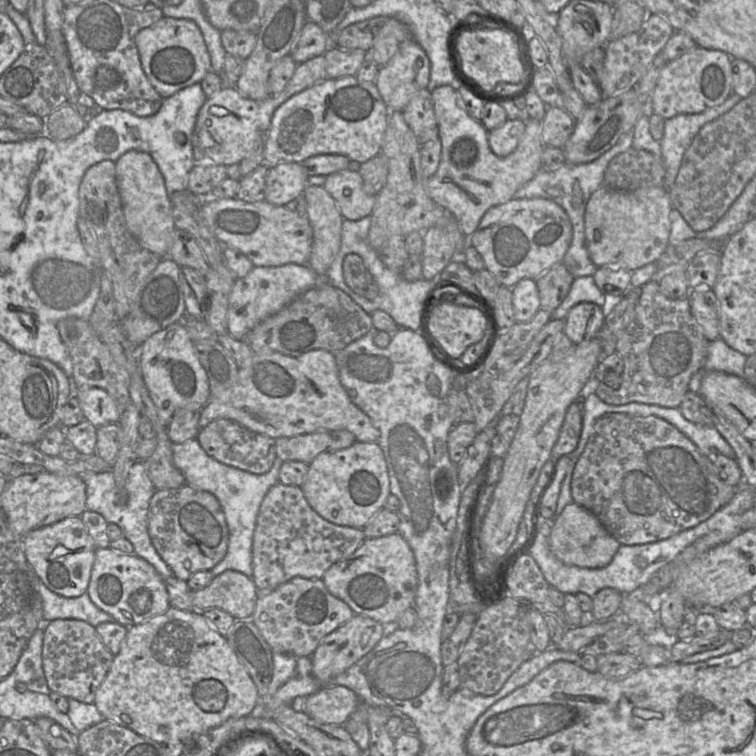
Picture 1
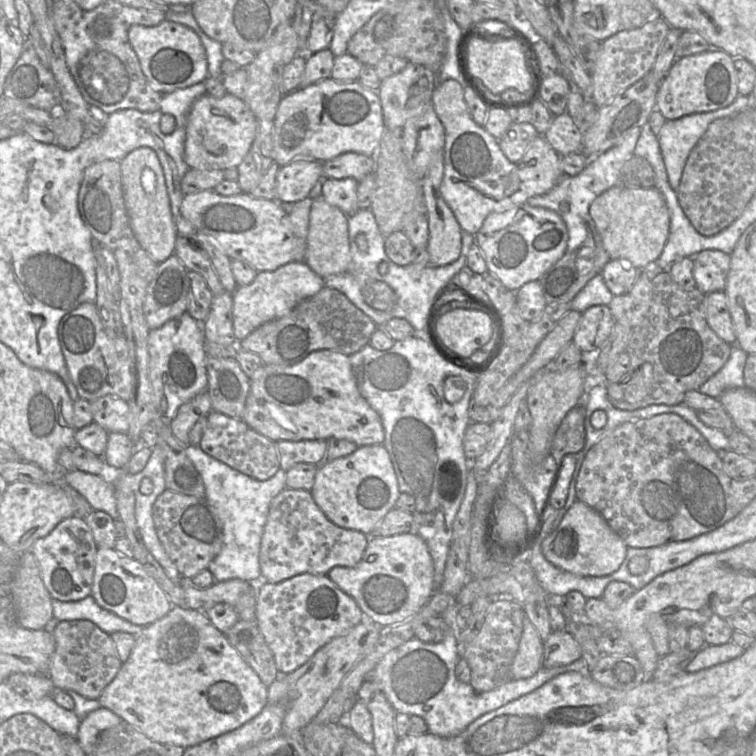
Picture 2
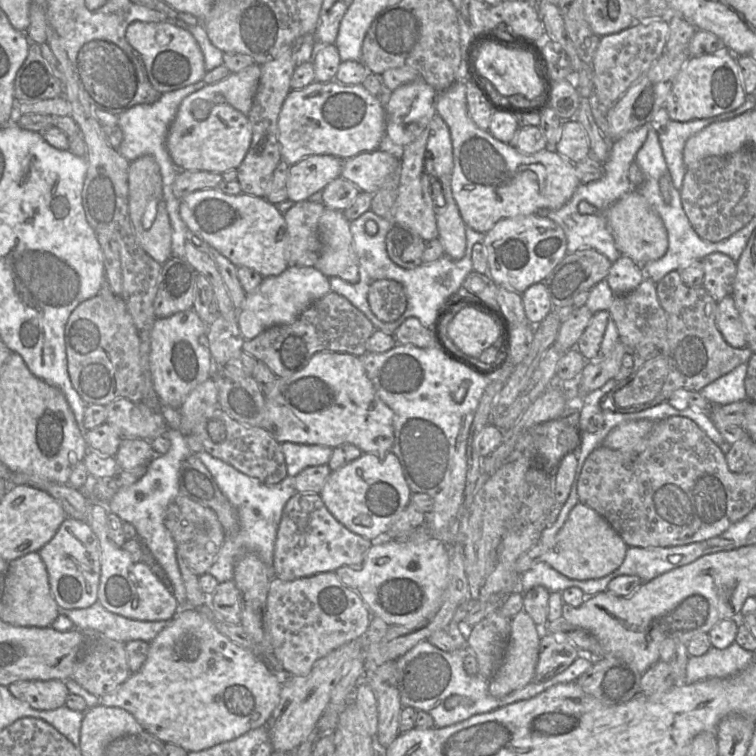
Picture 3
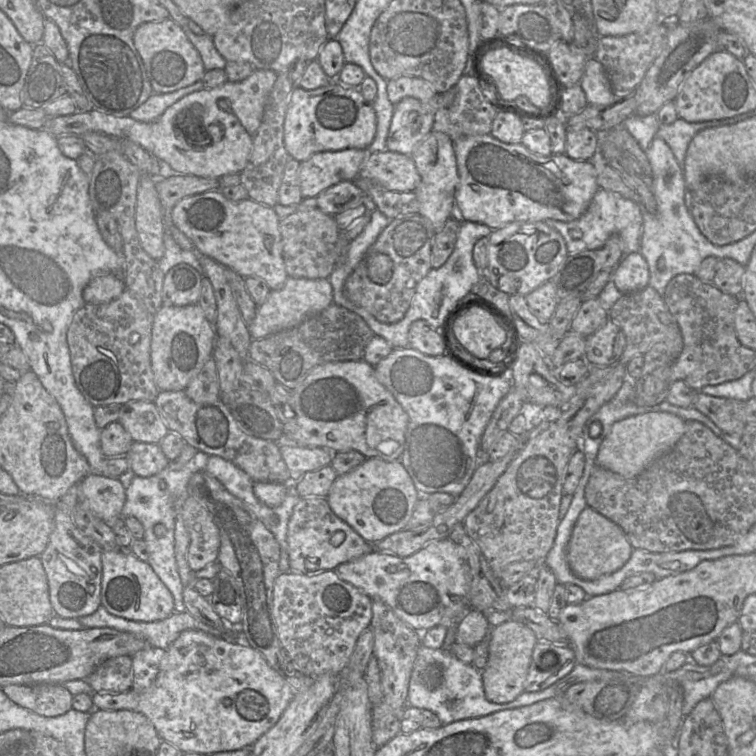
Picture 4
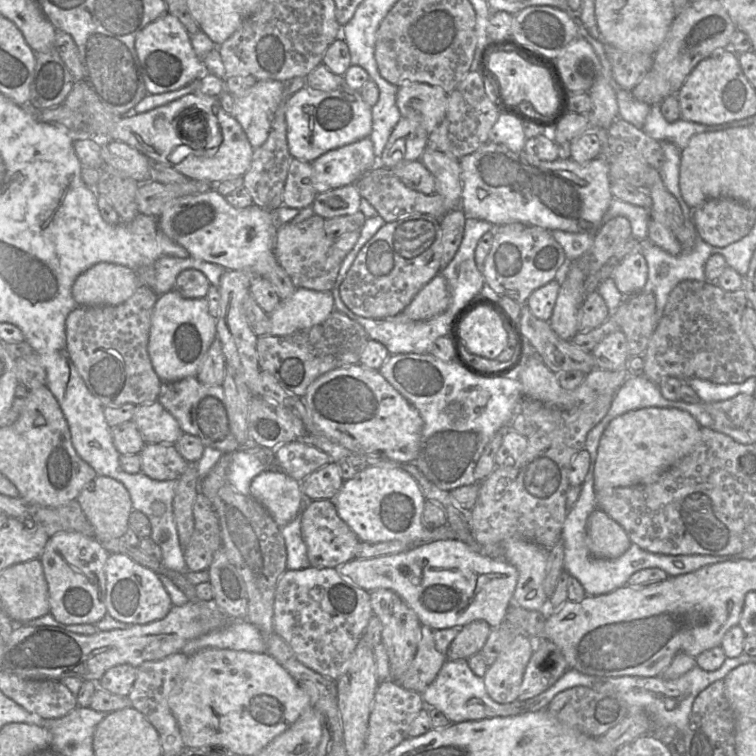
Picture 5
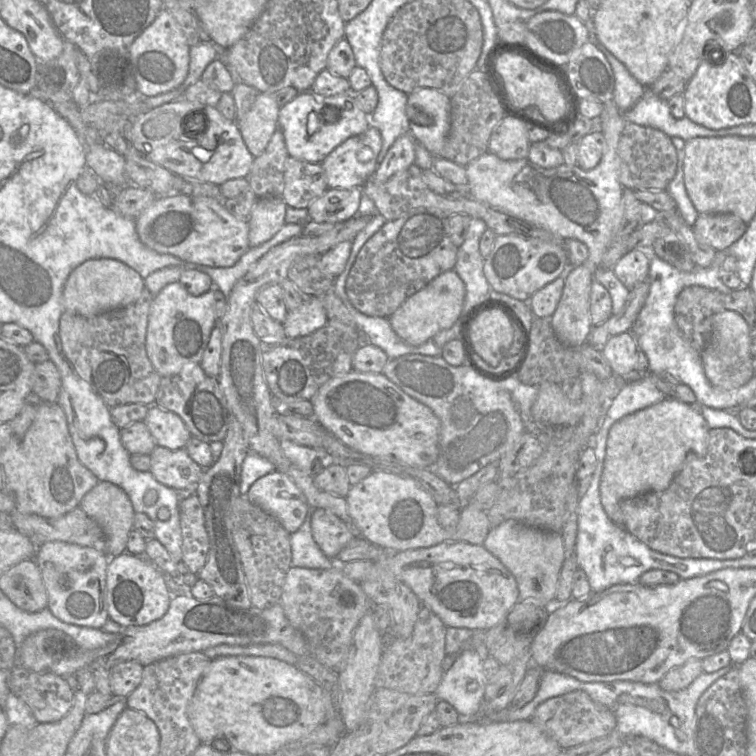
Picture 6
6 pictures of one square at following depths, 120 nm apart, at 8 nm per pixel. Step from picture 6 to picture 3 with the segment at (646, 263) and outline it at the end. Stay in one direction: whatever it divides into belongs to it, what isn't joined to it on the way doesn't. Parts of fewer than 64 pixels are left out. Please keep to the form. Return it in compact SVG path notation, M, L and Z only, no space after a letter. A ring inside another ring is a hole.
M621 256L612 263L606 280L615 295L623 295L636 289L645 277L643 265Z

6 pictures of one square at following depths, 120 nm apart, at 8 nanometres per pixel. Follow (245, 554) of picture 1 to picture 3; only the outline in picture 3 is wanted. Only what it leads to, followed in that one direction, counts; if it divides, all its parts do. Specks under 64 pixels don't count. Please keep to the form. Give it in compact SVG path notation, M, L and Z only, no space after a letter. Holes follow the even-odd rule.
M205 451L196 455L213 476L220 491L236 508L240 521L237 533L225 536L217 557L207 572L219 583L232 580L236 561L244 554L255 553L265 563L269 571L269 579L272 579L275 576L273 556L277 530L285 504L296 493L295 477L287 475L278 484L265 485Z

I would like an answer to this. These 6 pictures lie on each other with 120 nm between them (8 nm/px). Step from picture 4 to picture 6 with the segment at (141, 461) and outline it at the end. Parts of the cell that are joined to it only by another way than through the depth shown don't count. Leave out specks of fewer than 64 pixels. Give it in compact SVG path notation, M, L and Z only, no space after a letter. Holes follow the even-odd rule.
M156 446L149 457L149 471L158 482L181 493L181 500L182 496L195 493L204 468L191 459L185 449Z

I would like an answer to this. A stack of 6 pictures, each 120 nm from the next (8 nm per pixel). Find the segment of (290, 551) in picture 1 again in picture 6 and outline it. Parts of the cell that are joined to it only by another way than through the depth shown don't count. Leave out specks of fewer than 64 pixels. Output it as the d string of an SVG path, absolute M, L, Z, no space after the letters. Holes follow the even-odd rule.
M323 508L313 510L311 530L321 551L333 560L355 538L353 529L331 511Z

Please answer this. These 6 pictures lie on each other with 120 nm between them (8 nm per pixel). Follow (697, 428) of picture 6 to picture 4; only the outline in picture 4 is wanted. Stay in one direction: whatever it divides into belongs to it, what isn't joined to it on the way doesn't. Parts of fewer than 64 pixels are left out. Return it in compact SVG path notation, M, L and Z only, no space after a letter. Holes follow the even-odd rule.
M647 412L615 422L602 441L596 465L624 478L641 474L654 460L670 451L685 431L685 421L669 412ZM587 506L573 527L567 547L567 560L576 576L594 580L620 569L630 558L632 550L626 534L617 524Z

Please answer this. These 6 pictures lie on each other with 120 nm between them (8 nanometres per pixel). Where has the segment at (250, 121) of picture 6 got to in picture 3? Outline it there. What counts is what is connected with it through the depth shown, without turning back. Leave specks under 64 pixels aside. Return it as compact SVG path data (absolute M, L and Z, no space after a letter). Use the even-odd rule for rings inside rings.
M254 64L240 72L230 74L225 80L209 85L208 91L220 91L229 105L248 115L261 75L260 65Z

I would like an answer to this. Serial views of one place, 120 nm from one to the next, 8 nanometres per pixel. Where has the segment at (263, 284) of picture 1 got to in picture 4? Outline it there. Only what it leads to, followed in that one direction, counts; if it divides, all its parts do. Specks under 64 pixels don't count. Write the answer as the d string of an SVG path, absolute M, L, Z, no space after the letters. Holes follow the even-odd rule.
M288 276L284 286L271 290L266 301L259 305L254 320L248 325L252 339L267 337L279 331L292 329L305 319L316 315L333 303L333 287L329 278L309 279Z

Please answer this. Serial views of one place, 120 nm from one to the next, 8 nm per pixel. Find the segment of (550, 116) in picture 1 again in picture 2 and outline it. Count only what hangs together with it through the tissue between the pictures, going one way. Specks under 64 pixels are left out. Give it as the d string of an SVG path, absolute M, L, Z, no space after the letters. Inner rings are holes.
M567 112L554 116L543 136L559 155L581 152L582 132Z

